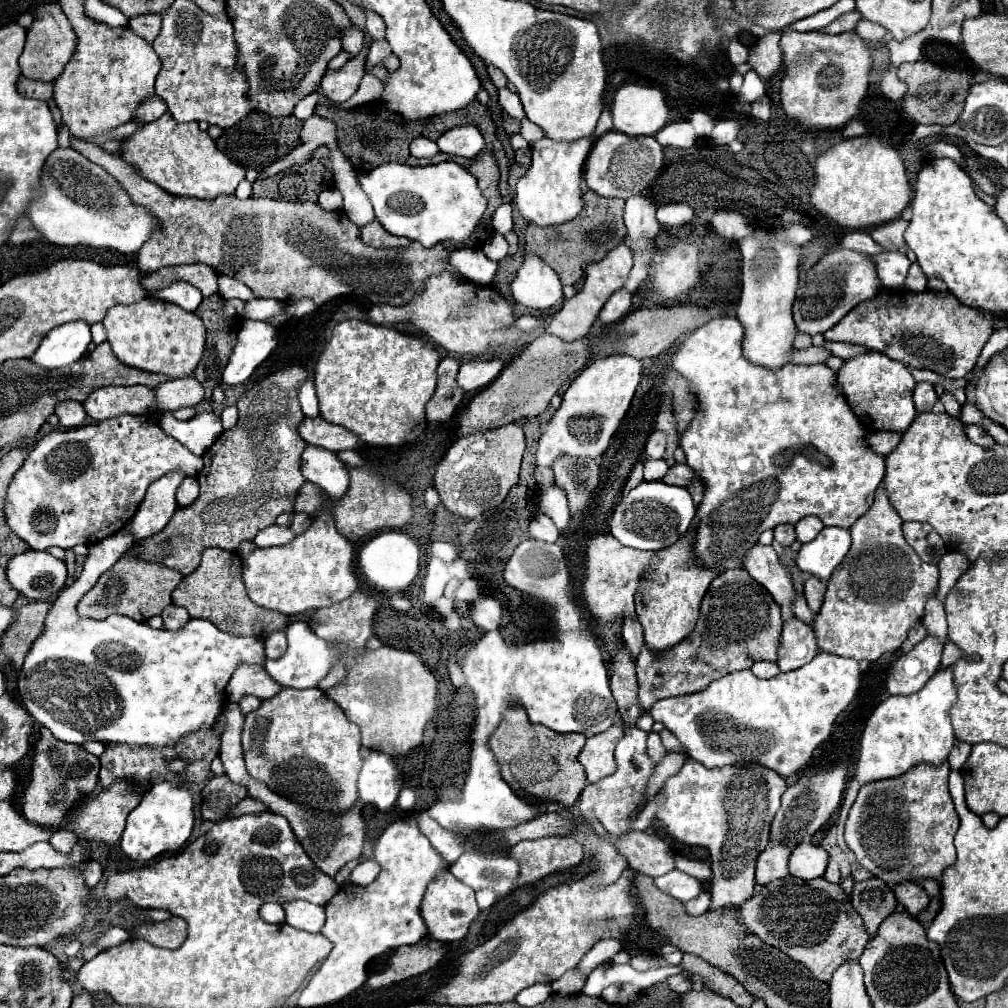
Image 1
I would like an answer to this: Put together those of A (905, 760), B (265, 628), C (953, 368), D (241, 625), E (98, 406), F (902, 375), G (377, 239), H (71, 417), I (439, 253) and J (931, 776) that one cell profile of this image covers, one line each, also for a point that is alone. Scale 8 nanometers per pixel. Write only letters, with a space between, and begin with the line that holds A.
A
B D
C
E
F
G
H
I
J

